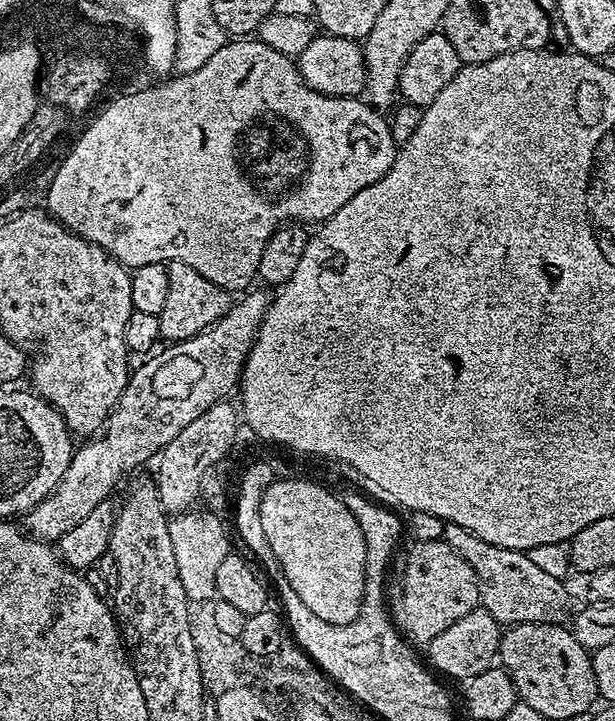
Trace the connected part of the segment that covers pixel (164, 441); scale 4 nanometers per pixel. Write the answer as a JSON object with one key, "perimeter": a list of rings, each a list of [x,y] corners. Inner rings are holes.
{"perimeter":[[[245,291],[239,297],[241,300],[237,304],[235,301],[217,324],[190,338],[164,346],[168,348],[161,347],[148,358],[153,360],[146,361],[141,368],[131,369],[122,398],[118,398],[116,409],[108,415],[102,431],[73,451],[62,482],[58,482],[56,489],[23,517],[23,527],[31,535],[45,542],[59,541],[60,536],[78,526],[78,522],[98,506],[98,502],[113,495],[111,492],[124,472],[146,463],[151,456],[153,459],[167,444],[174,442],[178,433],[190,426],[198,414],[221,403],[227,397],[224,395],[239,385],[244,363],[270,303],[269,293],[252,291]]]}

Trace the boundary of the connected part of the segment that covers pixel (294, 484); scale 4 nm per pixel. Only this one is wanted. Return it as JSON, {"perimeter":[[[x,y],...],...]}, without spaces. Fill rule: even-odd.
{"perimeter":[[[312,480],[272,481],[266,494],[262,496],[262,527],[270,542],[270,550],[284,571],[284,580],[290,582],[292,592],[302,598],[308,607],[322,622],[330,622],[334,626],[346,626],[358,618],[360,607],[364,601],[364,580],[368,576],[368,555],[366,554],[366,538],[362,538],[362,530],[354,519],[354,514],[346,510],[343,499],[335,496],[328,488],[315,484]]]}

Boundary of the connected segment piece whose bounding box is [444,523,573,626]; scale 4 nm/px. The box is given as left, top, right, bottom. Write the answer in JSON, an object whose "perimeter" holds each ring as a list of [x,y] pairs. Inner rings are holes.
{"perimeter":[[[450,523],[444,525],[444,541],[458,554],[462,554],[466,562],[470,562],[470,570],[474,570],[474,578],[478,578],[480,607],[490,610],[490,614],[494,614],[501,626],[564,624],[569,619],[573,608],[567,583],[546,574],[536,563],[530,562],[527,552],[515,552],[512,548],[494,546],[478,538],[470,530]]]}

